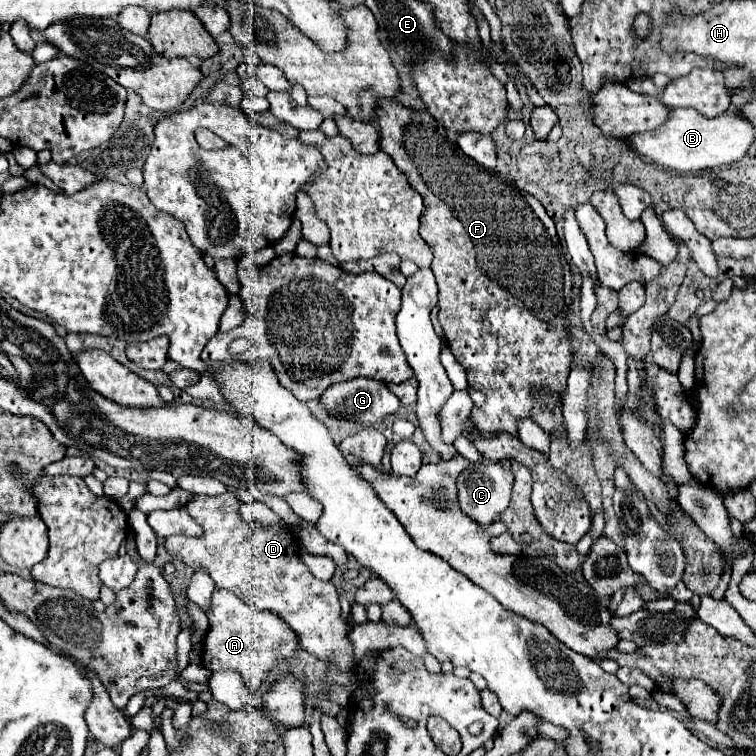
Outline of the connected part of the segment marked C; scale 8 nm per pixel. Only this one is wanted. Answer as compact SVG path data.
M479 461L471 463L457 479L459 489L459 505L465 515L469 515L479 525L493 523L501 511L507 509L509 497L511 497L511 485L513 485L513 473L503 469L503 465L497 461Z

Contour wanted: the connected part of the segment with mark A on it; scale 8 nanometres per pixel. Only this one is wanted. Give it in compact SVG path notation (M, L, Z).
M215 589L211 597L211 609L207 613L209 617L209 633L203 641L203 667L209 671L221 671L221 669L233 669L239 671L247 683L247 687L257 693L265 691L273 679L279 673L279 663L283 659L293 657L297 649L297 637L281 621L275 617L275 613L259 611L257 607L241 601L233 593L225 589Z

